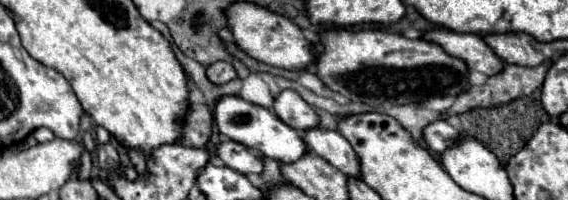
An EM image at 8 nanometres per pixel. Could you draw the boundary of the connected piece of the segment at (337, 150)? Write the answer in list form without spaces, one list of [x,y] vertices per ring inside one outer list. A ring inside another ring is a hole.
[[[315,127],[315,129],[309,129],[303,139],[313,153],[327,159],[333,167],[337,167],[345,175],[361,177],[359,157],[339,131],[327,131],[327,129]]]

